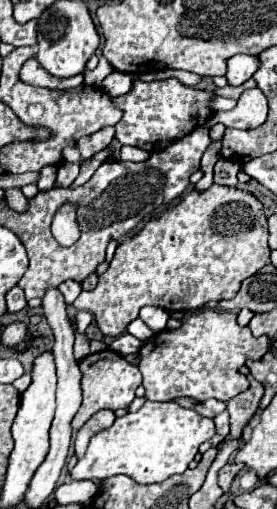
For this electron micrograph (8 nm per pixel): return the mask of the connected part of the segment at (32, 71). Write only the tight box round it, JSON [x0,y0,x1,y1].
[20,59,82,89]

